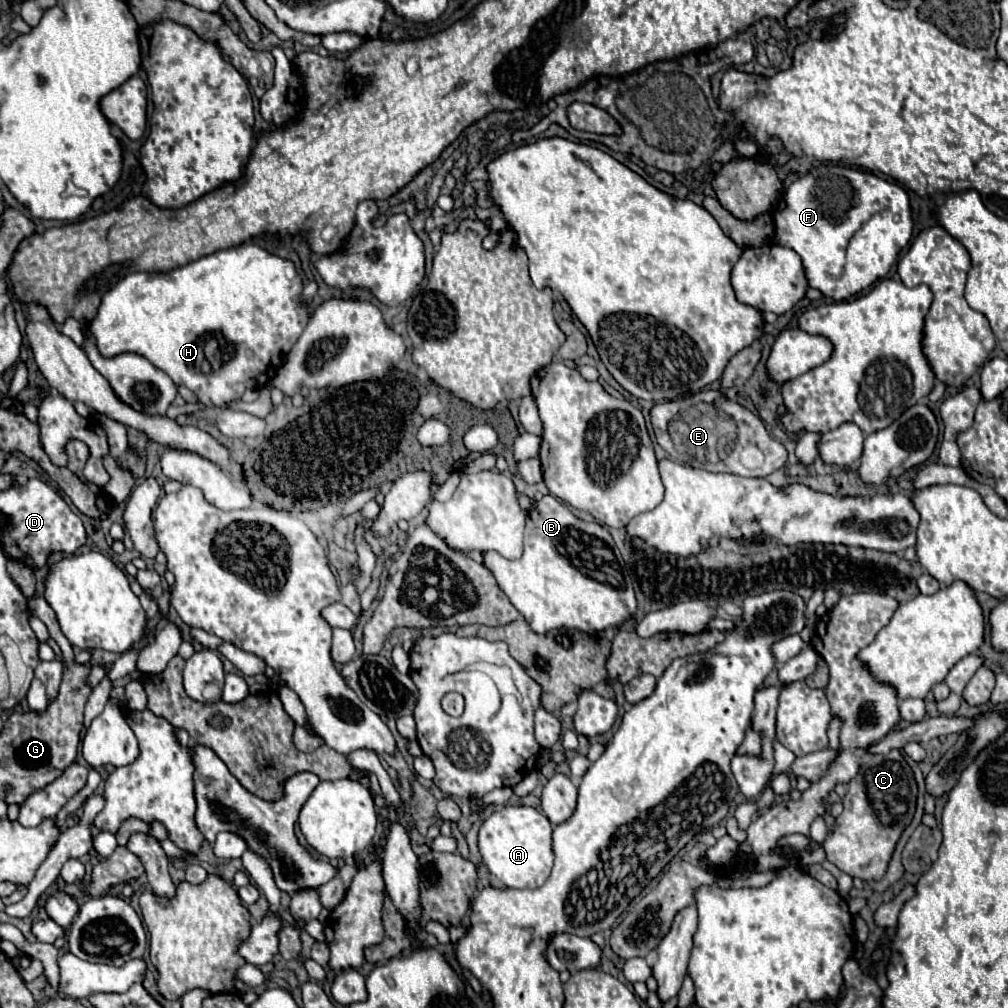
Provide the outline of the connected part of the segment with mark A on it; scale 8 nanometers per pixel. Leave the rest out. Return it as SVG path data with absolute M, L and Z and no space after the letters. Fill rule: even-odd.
M506 806L502 810L496 810L490 818L484 820L478 832L478 848L490 874L504 888L534 890L540 888L552 872L552 824L542 812L534 808Z

